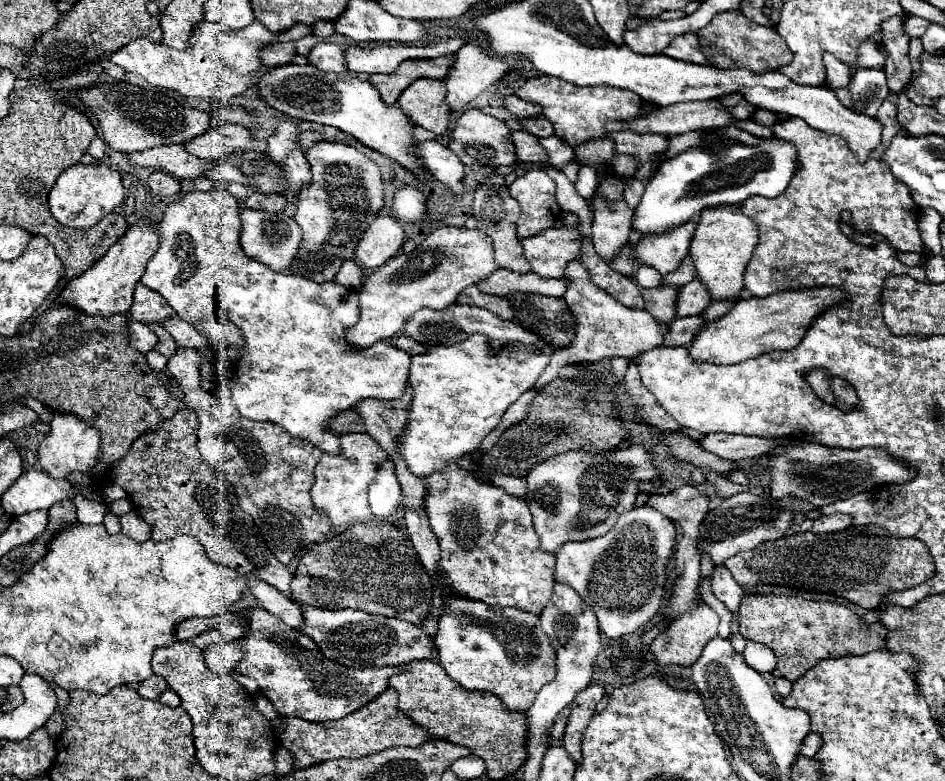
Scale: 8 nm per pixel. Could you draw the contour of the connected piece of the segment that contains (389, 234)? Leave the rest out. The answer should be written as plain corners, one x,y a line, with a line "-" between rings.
379,214
357,244
355,254
363,268
379,268
397,254
403,242
403,226
393,216

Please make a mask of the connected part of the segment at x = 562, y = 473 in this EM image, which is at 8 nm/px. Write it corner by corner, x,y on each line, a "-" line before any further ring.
627,446
611,452
597,452
597,456
589,456
589,452
567,452
565,456
553,456
553,460
545,460
539,466
533,466
527,476
527,504
533,514
535,530
541,538
541,548
547,552
557,552
565,542
581,542
589,538
603,536
609,528
615,526
621,512
627,512
635,506
635,496
639,494
641,482
653,482
659,476
659,468
653,462
651,452
645,446

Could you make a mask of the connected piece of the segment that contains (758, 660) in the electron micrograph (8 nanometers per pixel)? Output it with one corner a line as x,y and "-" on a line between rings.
747,642
747,648
743,652
745,656
745,662
755,668
757,672
765,674
765,672
773,672
775,668
775,656
769,648
765,648
763,644
757,644
757,642

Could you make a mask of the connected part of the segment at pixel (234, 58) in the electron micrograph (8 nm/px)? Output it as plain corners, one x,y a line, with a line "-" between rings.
257,20
243,30
231,30
231,28
225,28
223,24
199,22
195,34
191,36
191,46
187,50
175,50
165,46
163,42
157,44
147,38
141,38
113,52
109,60
125,68
127,72
141,76
151,86
167,88
187,98
215,98
215,100
227,102
243,94
249,88
251,78
263,70
263,64
259,60
261,48
277,42
297,42
309,34
311,34
311,28
303,24
297,24
291,30
281,34
271,34

